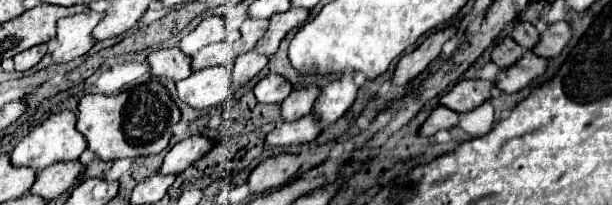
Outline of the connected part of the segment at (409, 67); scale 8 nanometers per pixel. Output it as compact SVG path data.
M455 22L453 26L447 26L443 30L437 30L435 34L431 34L429 38L425 38L425 42L421 42L413 52L405 54L395 70L393 82L399 86L405 86L407 82L411 82L415 76L419 76L439 54L441 54L441 46L443 40L447 42L451 36L455 36L459 28L459 22Z

